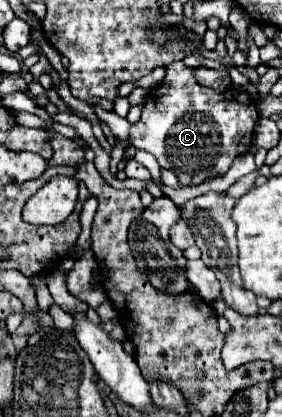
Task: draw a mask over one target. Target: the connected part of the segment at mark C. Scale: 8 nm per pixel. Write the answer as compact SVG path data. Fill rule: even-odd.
M184 62L166 66L166 78L148 92L142 118L130 128L136 148L150 152L158 164L172 170L180 186L194 186L210 176L224 174L238 154L252 144L258 112L246 90L210 90L194 80Z

